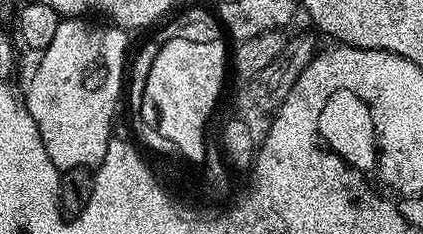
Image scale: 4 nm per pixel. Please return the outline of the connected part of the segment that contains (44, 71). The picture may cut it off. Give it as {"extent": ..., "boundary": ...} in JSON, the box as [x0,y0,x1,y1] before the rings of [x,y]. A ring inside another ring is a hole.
{"extent":[25,17,129,172],"boundary":[[[67,17],[59,22],[52,43],[38,56],[39,64],[31,75],[31,84],[25,94],[27,111],[35,122],[37,138],[43,142],[45,153],[60,172],[78,167],[98,168],[113,138],[111,118],[115,115],[119,94],[123,95],[125,91],[125,64],[129,59],[128,32],[114,25],[94,27],[87,21],[83,17]]]}

